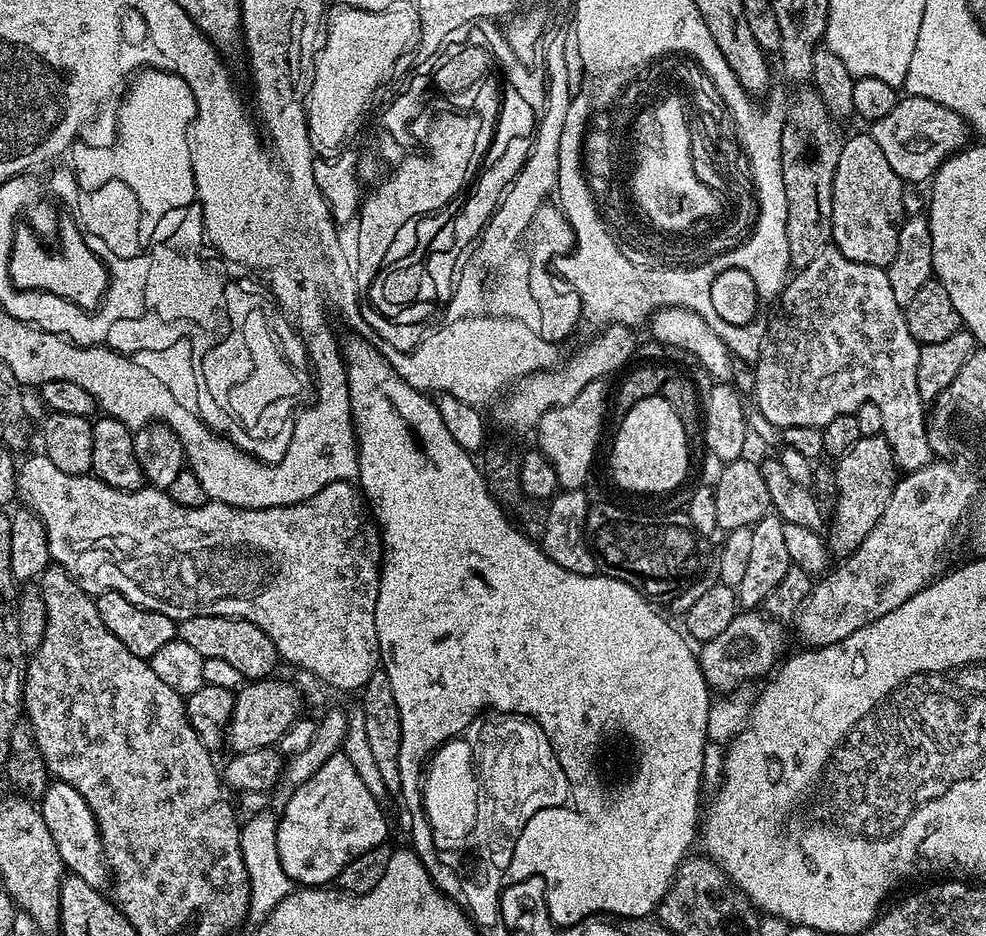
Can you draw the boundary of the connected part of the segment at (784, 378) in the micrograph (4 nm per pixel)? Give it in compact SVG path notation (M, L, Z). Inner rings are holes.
M832 246L818 253L810 266L799 269L785 283L778 297L779 304L780 313L766 324L760 357L754 362L757 378L755 411L761 412L776 429L783 430L794 426L814 428L818 422L854 414L863 404L873 404L882 410L882 435L890 442L901 473L922 470L922 466L933 463L926 401L918 394L920 345L910 334L910 326L906 326L903 307L894 302L887 271L854 262Z

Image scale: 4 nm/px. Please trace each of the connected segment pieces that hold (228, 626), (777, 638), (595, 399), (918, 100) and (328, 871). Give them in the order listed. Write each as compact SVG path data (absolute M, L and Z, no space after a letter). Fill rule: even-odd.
M195 616L179 621L178 638L198 650L204 658L222 658L238 670L245 681L263 680L271 677L278 665L274 642L254 622L239 620L233 616Z
M756 610L741 611L732 619L730 626L718 634L718 638L710 638L699 645L700 669L713 693L732 694L735 688L759 676L767 677L777 667L780 651L784 648L784 632L780 629L783 627L775 619L758 613Z
M604 380L590 382L590 386L585 386L575 398L570 398L570 402L551 408L534 429L535 435L540 435L538 451L548 459L550 466L554 466L561 489L583 489L592 472L600 431L604 428L604 415L607 417L610 412L610 388L606 385Z
M909 95L897 99L894 110L890 110L890 114L886 114L886 118L878 118L871 121L870 124L870 134L874 138L874 142L878 142L882 154L886 154L886 162L890 162L894 174L898 174L901 180L909 185L920 184L923 180L924 183L931 181L944 162L951 156L955 156L969 143L968 132L970 133L968 121L962 119L954 110L950 110L938 102L930 102L930 98Z
M343 751L335 752L330 758L326 758L326 762L322 762L322 766L318 766L318 770L313 774L305 784L295 785L291 789L292 797L284 804L284 816L279 817L276 833L278 834L278 858L282 858L282 870L286 870L286 874L293 882L300 886L328 886L339 877L341 870L350 862L354 862L354 858L358 858L362 854L366 854L366 850L374 850L379 844L385 843L388 836L388 820L384 817L381 801L374 798L374 794L370 794L370 790L366 790L366 785L362 783L362 778L358 778L358 773L354 770L350 758L344 756Z

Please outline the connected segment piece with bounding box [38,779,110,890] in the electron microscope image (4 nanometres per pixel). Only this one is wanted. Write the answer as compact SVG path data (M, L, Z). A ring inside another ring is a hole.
M53 779L38 800L42 818L46 818L46 826L54 838L54 846L58 846L58 854L62 858L65 869L71 875L82 878L82 882L90 882L90 886L101 890L110 884L108 865L104 863L104 847L100 841L100 827L94 818L94 810L86 806L86 798L74 790L66 782Z

